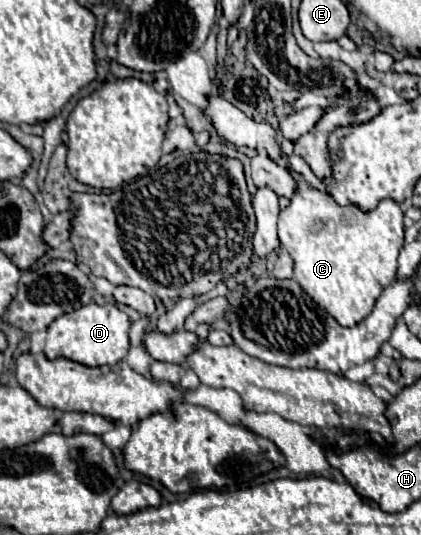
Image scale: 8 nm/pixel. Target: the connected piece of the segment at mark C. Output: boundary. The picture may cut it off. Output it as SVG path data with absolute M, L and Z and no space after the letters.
M292 172L292 176L298 180L298 192L290 200L290 206L280 212L278 238L294 260L294 280L340 326L356 326L360 320L364 320L372 312L376 298L396 278L398 252L404 244L404 222L402 222L404 212L390 198L380 200L378 206L374 210L368 210L368 212L360 210L354 204L338 206L332 196L322 194L316 188L308 186L300 174Z

